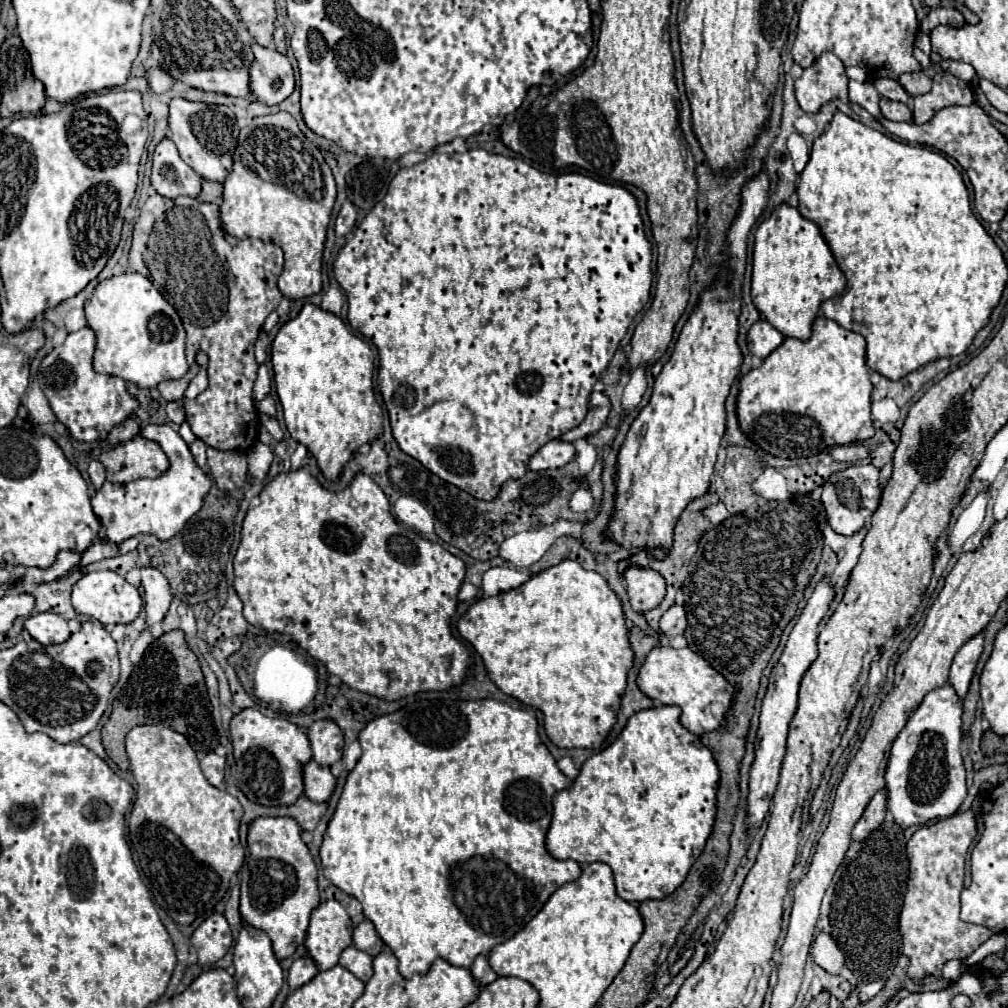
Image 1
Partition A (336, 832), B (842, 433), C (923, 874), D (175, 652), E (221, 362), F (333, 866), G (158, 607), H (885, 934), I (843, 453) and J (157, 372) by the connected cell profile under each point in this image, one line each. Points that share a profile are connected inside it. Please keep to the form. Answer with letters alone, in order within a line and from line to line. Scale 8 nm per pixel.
A F
B
C
D
E
G
H
I
J

